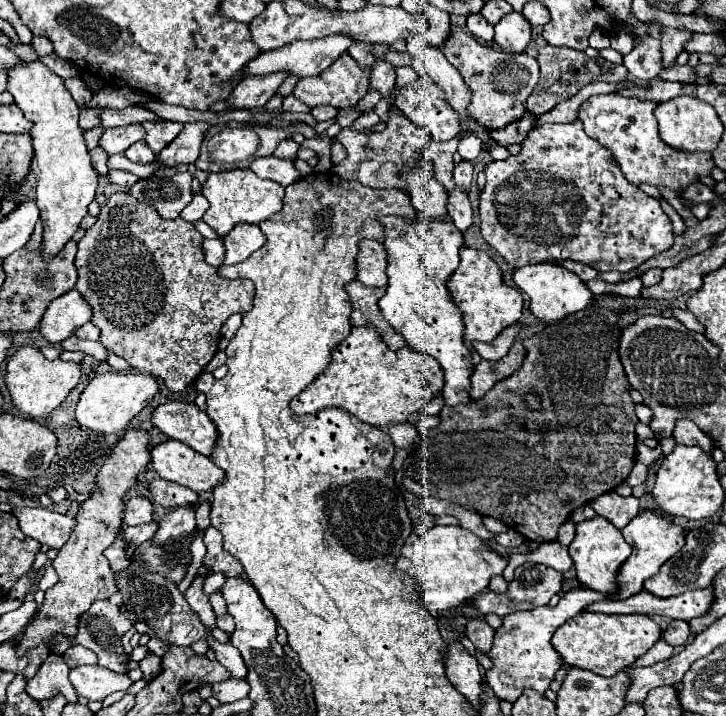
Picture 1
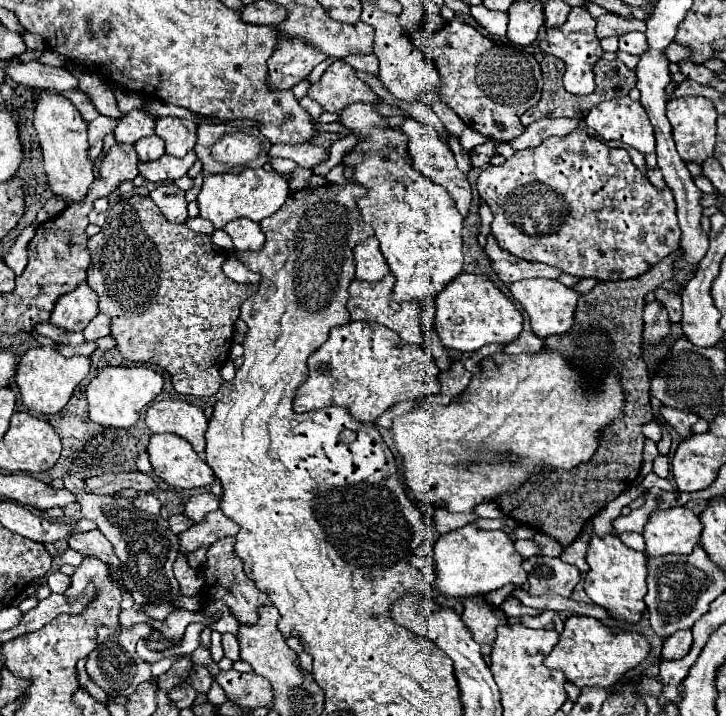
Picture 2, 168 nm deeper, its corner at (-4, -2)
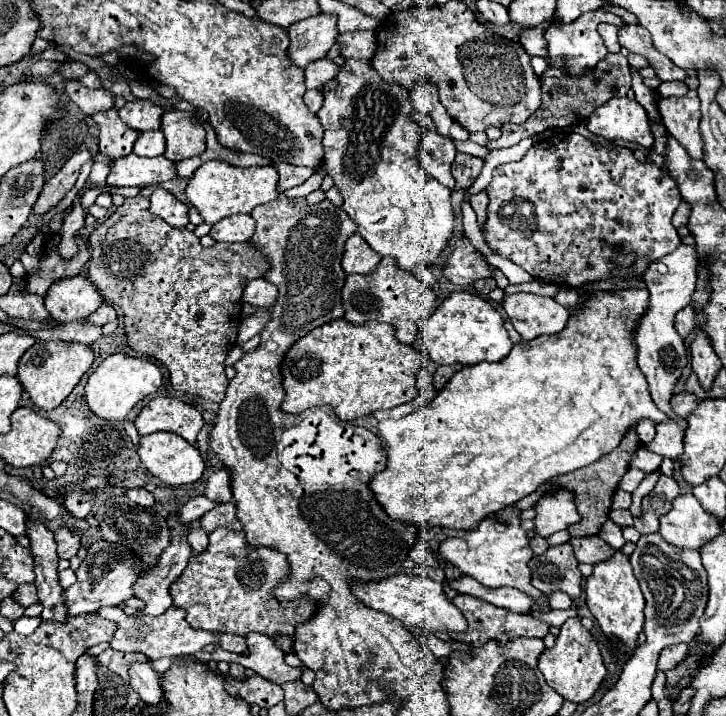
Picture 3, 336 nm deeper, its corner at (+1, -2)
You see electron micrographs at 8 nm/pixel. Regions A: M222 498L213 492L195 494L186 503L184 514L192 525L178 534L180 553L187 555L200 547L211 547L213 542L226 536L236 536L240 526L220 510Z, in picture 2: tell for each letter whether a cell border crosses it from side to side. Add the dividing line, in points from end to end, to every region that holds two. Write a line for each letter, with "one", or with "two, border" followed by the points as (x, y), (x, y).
A: two, border (219, 509), (210, 511), (200, 521), (192, 523)

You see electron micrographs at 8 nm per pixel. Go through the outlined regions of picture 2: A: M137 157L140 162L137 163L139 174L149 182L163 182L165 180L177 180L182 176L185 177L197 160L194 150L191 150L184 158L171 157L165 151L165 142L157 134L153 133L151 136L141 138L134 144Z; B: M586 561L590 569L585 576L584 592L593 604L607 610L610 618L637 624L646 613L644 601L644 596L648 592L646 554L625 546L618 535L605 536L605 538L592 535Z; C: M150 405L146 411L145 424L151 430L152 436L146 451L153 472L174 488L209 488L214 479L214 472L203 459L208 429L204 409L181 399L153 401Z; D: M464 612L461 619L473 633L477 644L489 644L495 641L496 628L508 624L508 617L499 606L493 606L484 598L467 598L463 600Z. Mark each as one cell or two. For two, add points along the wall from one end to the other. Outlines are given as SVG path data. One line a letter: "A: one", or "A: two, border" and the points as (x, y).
A: two, border (166, 153), (151, 161), (140, 161)
B: one
C: two, border (152, 434), (163, 432), (176, 433), (186, 439), (202, 458)
D: one

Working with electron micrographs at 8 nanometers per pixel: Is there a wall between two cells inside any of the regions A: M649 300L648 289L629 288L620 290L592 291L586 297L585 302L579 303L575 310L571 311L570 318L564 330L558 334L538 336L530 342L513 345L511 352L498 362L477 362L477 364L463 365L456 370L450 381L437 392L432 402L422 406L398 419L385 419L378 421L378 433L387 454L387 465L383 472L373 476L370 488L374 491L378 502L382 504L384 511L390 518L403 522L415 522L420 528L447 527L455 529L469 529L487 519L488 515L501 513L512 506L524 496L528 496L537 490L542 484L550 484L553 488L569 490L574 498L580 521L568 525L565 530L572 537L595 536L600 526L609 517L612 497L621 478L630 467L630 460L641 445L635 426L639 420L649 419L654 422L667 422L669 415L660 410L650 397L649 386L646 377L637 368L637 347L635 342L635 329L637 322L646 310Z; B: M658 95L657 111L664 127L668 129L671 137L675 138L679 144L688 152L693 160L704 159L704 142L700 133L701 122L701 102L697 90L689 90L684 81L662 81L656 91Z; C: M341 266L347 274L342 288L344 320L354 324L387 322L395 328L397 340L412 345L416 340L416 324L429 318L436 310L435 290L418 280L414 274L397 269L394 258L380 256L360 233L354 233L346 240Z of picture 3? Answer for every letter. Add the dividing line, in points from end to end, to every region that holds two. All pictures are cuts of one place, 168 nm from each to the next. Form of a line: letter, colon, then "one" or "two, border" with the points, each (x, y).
A: two, border (634, 427), (622, 436), (611, 451), (595, 462), (544, 482)
B: two, border (689, 90), (680, 96), (669, 95), (658, 98)
C: two, border (383, 257), (371, 273), (349, 273), (347, 275)

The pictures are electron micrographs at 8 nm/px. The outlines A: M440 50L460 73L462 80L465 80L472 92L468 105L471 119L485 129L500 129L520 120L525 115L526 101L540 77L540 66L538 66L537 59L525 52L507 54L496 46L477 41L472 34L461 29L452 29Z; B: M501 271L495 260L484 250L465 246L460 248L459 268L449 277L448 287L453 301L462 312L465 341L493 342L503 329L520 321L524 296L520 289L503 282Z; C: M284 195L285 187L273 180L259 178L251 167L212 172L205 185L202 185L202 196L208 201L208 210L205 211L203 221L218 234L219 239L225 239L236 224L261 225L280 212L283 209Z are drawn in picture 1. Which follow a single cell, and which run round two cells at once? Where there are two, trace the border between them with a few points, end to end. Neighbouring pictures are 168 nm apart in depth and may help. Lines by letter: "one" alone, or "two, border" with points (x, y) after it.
A: one
B: one
C: one

